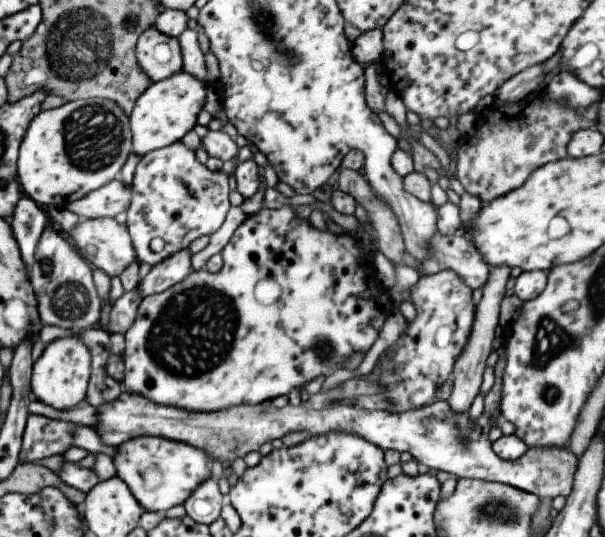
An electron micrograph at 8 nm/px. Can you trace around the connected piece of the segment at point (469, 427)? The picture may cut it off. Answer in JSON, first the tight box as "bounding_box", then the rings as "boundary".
{"bounding_box":[92,389,578,501],"boundary":[[[123,389],[117,399],[99,405],[96,410],[98,421],[95,426],[92,426],[92,429],[98,432],[100,441],[104,445],[108,445],[108,447],[118,447],[118,445],[122,445],[136,437],[156,436],[179,441],[190,445],[190,447],[196,447],[196,449],[202,449],[202,453],[206,453],[206,457],[209,457],[211,462],[219,460],[223,464],[224,461],[228,461],[230,466],[236,459],[244,459],[248,453],[258,451],[264,443],[274,441],[274,439],[282,439],[284,435],[294,433],[294,431],[304,431],[304,433],[310,433],[312,436],[324,435],[324,433],[330,433],[330,431],[346,431],[346,433],[354,433],[354,435],[364,437],[366,441],[378,445],[384,451],[387,449],[394,449],[394,451],[400,452],[408,451],[420,467],[428,469],[428,471],[434,469],[434,471],[447,471],[457,478],[500,482],[550,501],[554,497],[558,497],[558,495],[568,497],[568,493],[572,493],[572,483],[574,475],[576,475],[576,467],[578,467],[576,455],[570,449],[567,449],[567,446],[528,447],[528,451],[520,459],[516,459],[516,461],[503,460],[493,452],[488,437],[492,427],[490,417],[486,413],[482,413],[476,421],[472,421],[468,411],[466,413],[452,411],[446,400],[435,401],[435,403],[426,405],[426,407],[408,409],[408,411],[396,414],[382,410],[366,411],[346,403],[335,405],[333,409],[320,411],[308,409],[308,407],[304,407],[303,403],[298,407],[288,404],[285,407],[276,409],[271,401],[266,401],[262,405],[230,407],[230,409],[226,409],[222,413],[186,413],[184,409],[178,409],[178,407],[172,407],[172,405],[158,405],[158,403],[146,399],[140,393],[128,393]]]}

